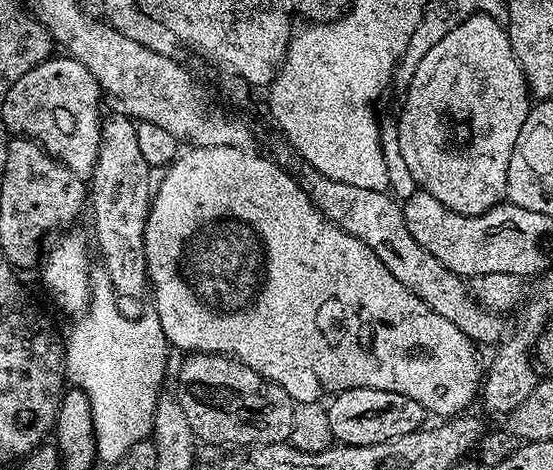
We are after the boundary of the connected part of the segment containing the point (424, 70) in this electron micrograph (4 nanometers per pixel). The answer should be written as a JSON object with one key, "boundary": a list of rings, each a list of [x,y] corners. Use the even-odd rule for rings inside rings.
{"boundary":[[[469,16],[447,38],[435,42],[427,54],[423,54],[423,59],[419,66],[415,66],[415,74],[411,78],[409,87],[404,89],[405,105],[401,108],[401,117],[395,120],[399,130],[399,151],[403,153],[403,158],[407,162],[407,167],[411,169],[411,178],[419,185],[420,191],[431,194],[431,198],[439,198],[443,206],[455,210],[464,216],[478,216],[483,214],[487,209],[494,208],[497,204],[506,199],[507,188],[507,170],[511,161],[512,148],[518,141],[519,130],[523,127],[523,122],[527,121],[527,116],[531,109],[531,97],[529,87],[523,78],[523,70],[511,50],[511,42],[506,25],[495,19],[493,16]]]}

